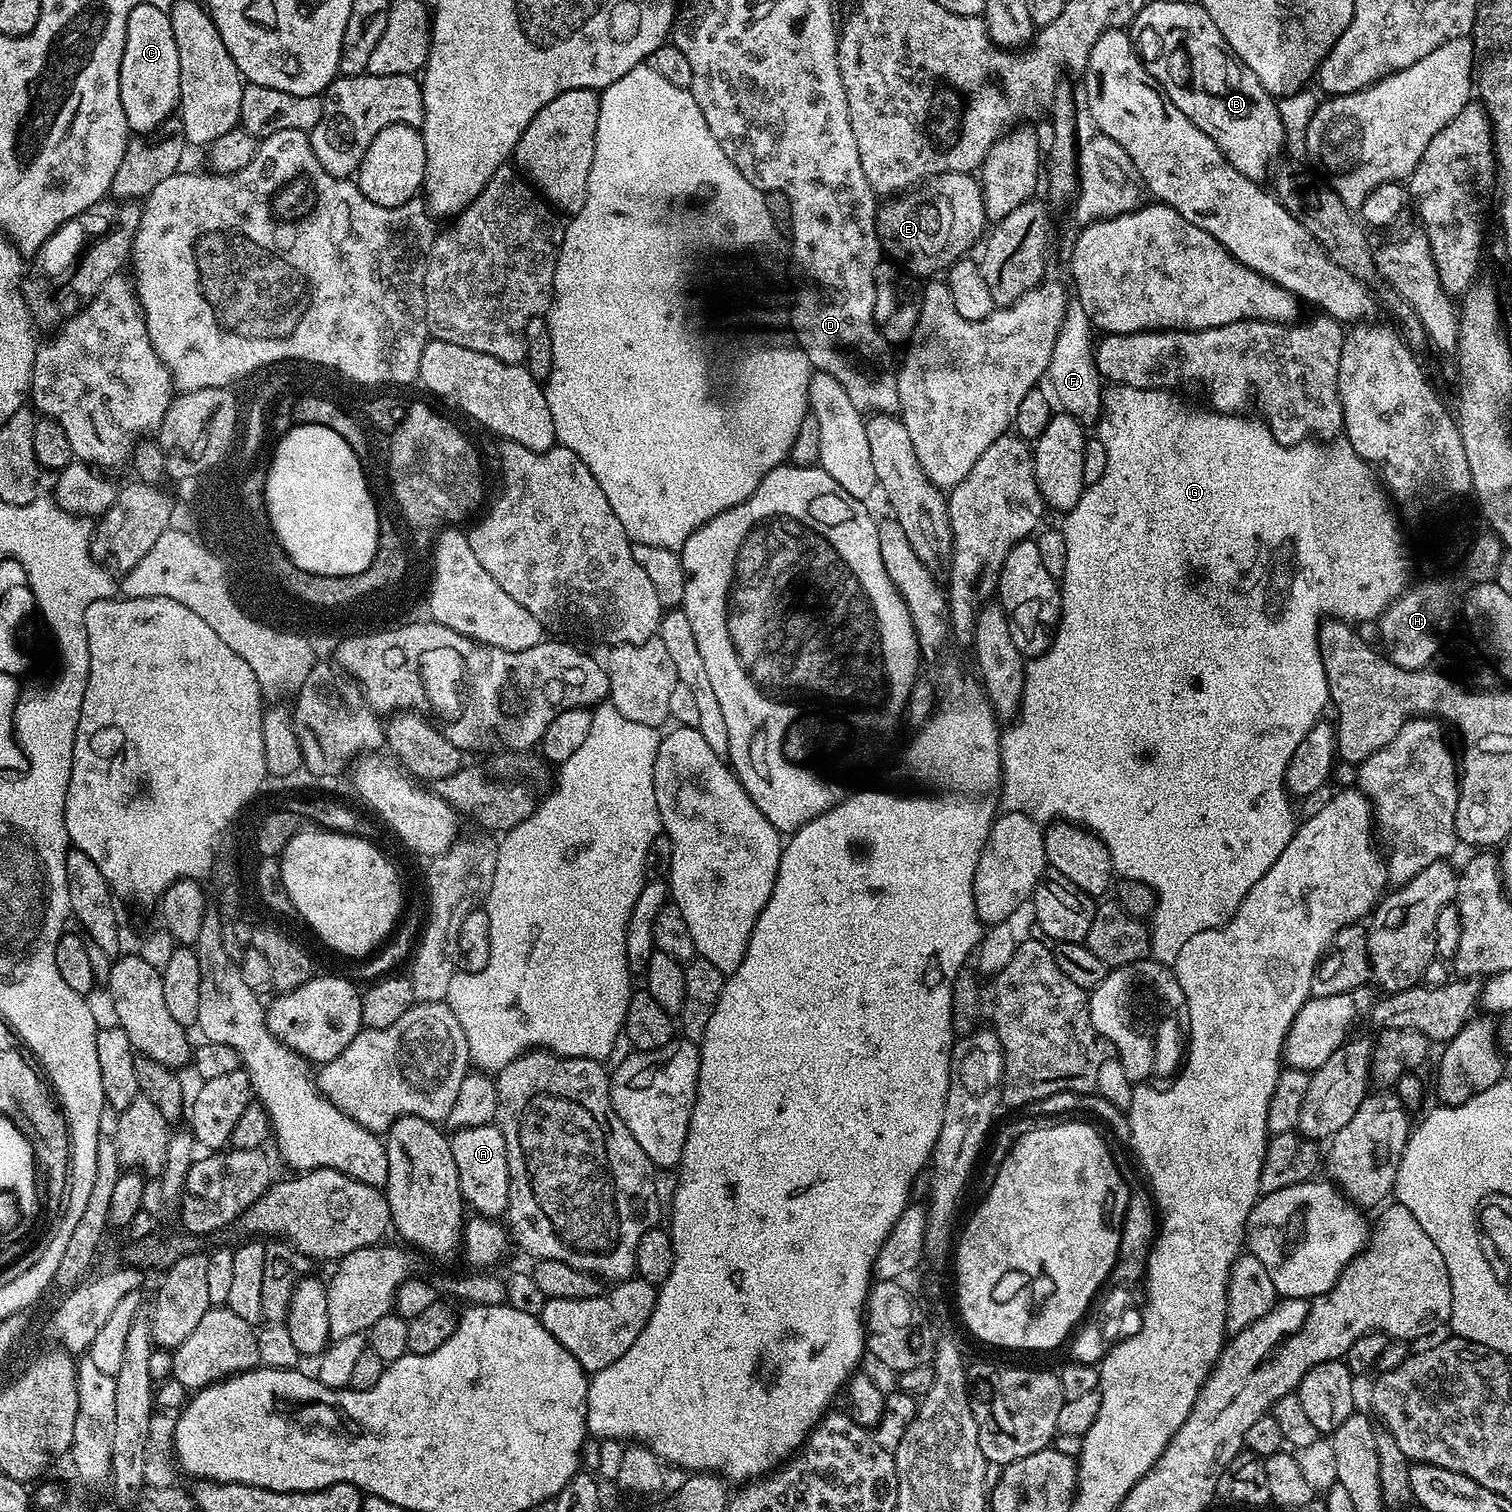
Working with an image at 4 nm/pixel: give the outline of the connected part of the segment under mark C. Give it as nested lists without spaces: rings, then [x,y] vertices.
[[[142,2],[138,6],[134,6],[134,10],[130,10],[128,15],[126,46],[122,50],[122,66],[120,67],[120,97],[129,129],[136,134],[155,132],[177,111],[180,103],[178,46],[174,42],[174,30],[170,30],[170,18],[167,11],[159,9],[149,2]]]

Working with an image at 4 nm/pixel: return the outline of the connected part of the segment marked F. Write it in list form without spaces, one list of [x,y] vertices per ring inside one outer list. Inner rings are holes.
[[[1075,296],[1069,297],[1066,314],[1062,326],[1055,336],[1054,351],[1050,358],[1050,366],[1044,371],[1038,387],[1046,400],[1058,405],[1061,411],[1075,417],[1086,428],[1095,427],[1099,423],[1103,408],[1102,377],[1096,368],[1094,329],[1089,322],[1089,316]]]

